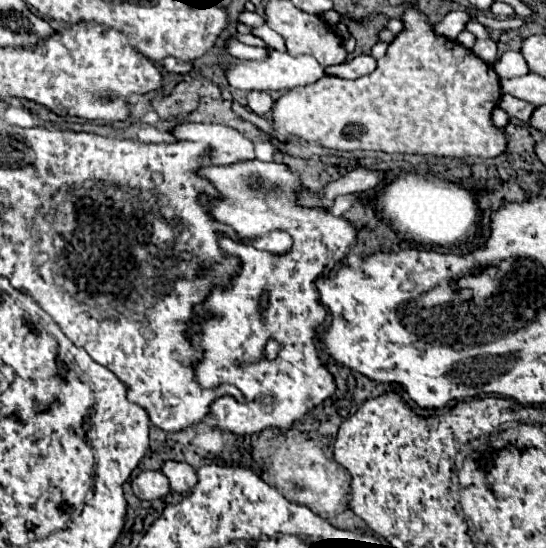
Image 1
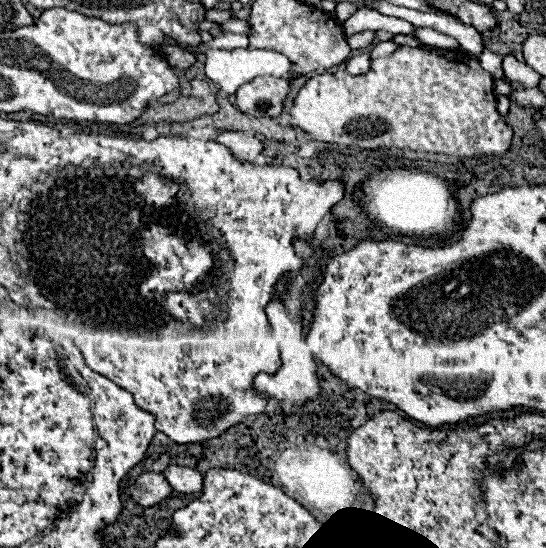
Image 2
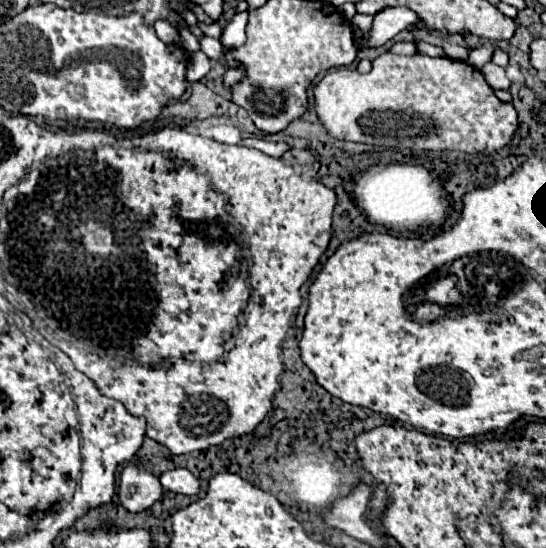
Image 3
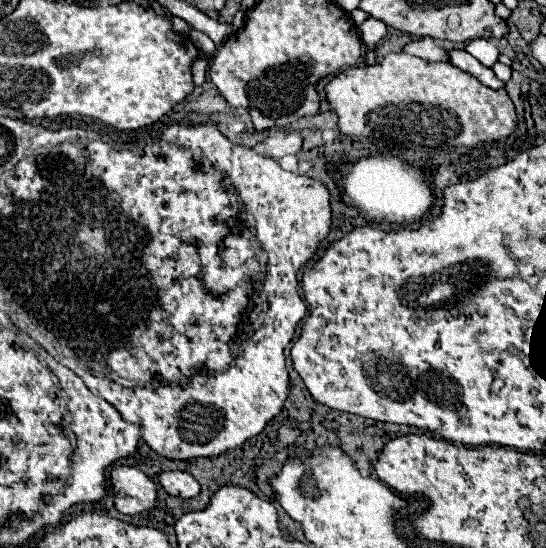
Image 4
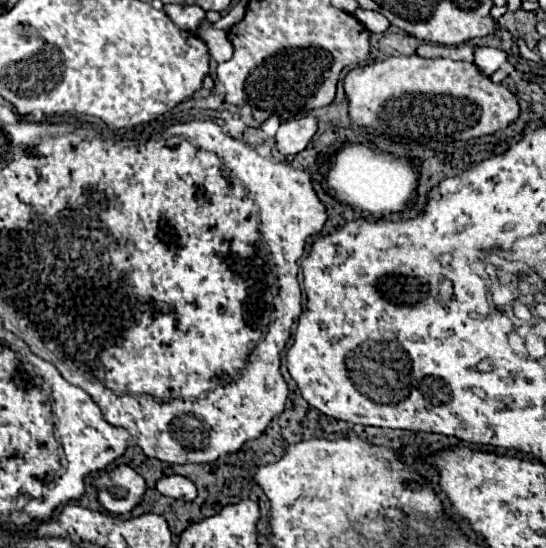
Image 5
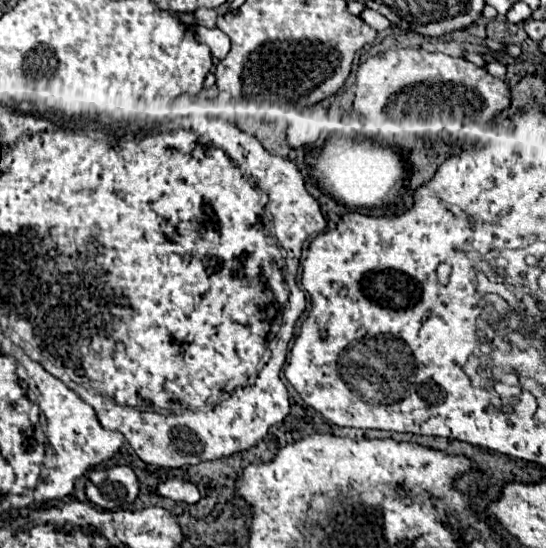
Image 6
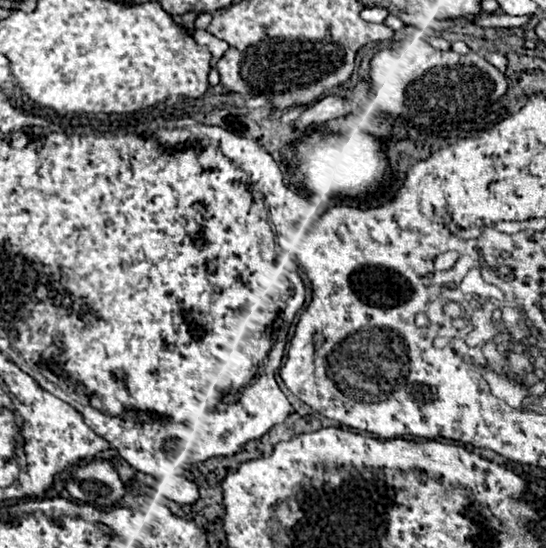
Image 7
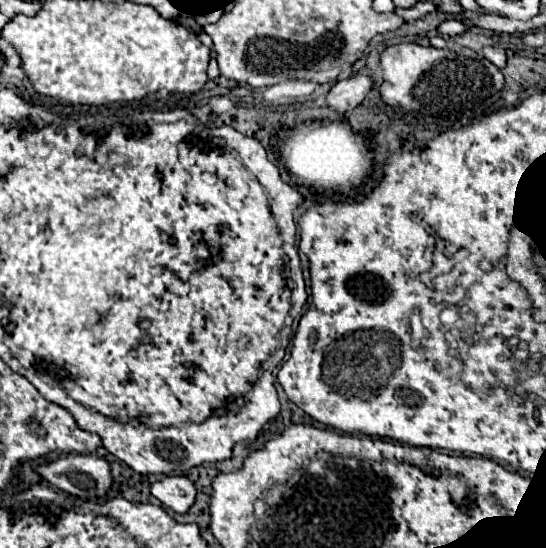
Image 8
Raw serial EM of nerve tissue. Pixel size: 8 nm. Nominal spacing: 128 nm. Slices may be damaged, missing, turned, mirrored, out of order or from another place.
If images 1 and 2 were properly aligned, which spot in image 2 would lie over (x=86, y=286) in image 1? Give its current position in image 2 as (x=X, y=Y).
(x=82, y=286)

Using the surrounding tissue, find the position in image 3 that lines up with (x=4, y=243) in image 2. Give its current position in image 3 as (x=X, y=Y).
(x=8, y=243)

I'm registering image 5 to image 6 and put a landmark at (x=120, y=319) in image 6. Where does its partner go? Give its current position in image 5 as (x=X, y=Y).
(x=117, y=319)

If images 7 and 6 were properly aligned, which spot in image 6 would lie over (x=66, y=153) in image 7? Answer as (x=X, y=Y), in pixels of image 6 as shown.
(x=71, y=150)

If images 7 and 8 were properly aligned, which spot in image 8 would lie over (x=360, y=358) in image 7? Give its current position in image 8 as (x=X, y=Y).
(x=358, y=361)

